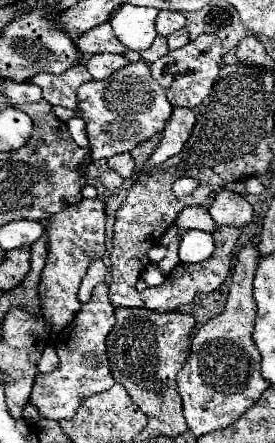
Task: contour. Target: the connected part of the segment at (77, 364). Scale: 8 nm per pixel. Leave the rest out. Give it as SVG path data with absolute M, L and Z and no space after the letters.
M102 282L92 290L90 302L82 304L80 312L70 322L70 330L64 328L64 332L58 334L54 342L56 354L60 358L58 368L48 374L38 374L34 378L30 404L38 410L40 418L56 420L56 422L68 420L76 414L82 400L114 386L108 368L108 358L106 358L106 344L104 344L112 326L114 326L114 306L108 300L108 286Z

